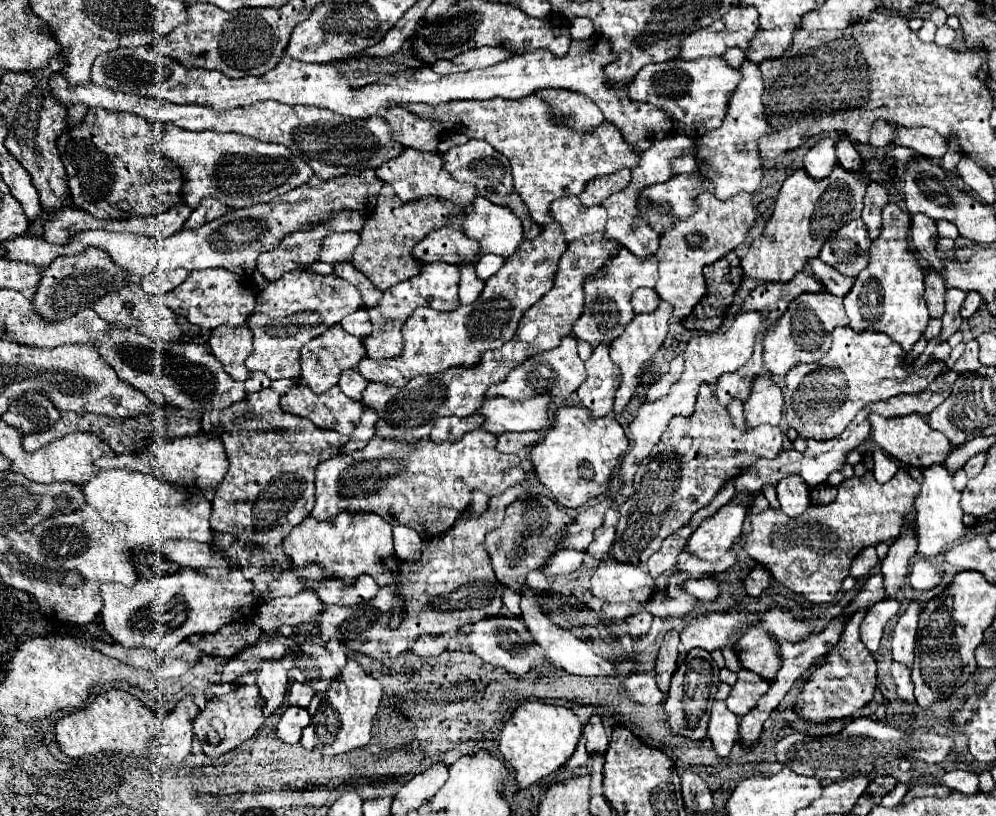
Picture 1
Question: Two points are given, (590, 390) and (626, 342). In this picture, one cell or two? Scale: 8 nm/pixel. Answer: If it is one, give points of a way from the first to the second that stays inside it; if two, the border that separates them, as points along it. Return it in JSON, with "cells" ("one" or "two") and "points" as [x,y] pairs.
{"cells":"two","points":[[610,343],[610,358],[611,361],[616,366],[618,366],[622,379],[622,383],[619,383],[619,388],[615,395],[613,414]]}

